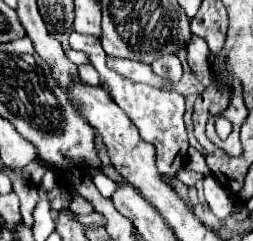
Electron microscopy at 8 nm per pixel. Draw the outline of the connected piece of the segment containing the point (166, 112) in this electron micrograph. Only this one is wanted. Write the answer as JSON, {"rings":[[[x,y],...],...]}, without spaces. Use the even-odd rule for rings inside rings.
{"rings":[[[72,32],[70,34],[70,46],[76,50],[82,50],[90,56],[92,66],[98,70],[100,80],[108,82],[110,86],[110,94],[112,100],[126,112],[126,116],[138,126],[140,136],[154,144],[156,148],[156,162],[158,162],[158,170],[162,170],[164,176],[174,176],[180,168],[186,166],[188,162],[188,142],[185,124],[183,121],[184,116],[184,96],[174,92],[174,90],[158,90],[154,86],[148,84],[134,84],[122,76],[118,76],[116,72],[106,68],[106,52],[102,50],[100,38],[90,36],[90,34],[80,34],[80,32]]]}

